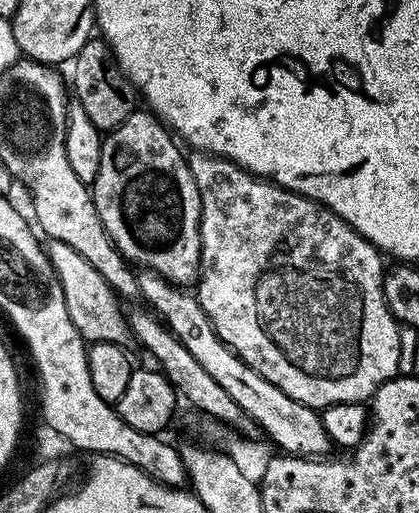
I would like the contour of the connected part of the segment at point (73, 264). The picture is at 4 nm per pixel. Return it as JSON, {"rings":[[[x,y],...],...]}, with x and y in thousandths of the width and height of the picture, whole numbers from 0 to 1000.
{"rings":[[[122,468],[110,474],[107,485],[126,530],[146,554],[146,569],[155,573],[165,624],[174,624],[174,639],[193,647],[200,667],[258,667],[301,676],[303,665],[310,669],[317,659],[313,639],[298,608],[294,612],[284,600],[286,587],[251,538],[241,538],[241,530],[232,530],[232,522],[222,522],[222,515],[212,515],[212,507],[203,507],[203,499],[184,491],[184,483],[165,483],[165,476]]]}

